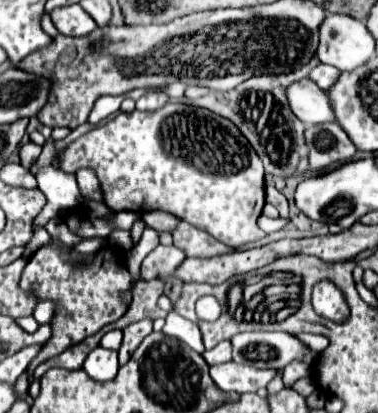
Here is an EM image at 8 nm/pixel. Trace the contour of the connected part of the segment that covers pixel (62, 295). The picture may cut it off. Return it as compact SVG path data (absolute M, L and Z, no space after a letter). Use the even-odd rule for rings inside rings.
M53 238L53 246L41 248L23 268L21 274L21 290L33 292L39 302L51 300L55 304L55 316L51 318L53 336L47 340L45 346L41 346L39 354L31 360L27 366L29 382L33 382L33 370L45 362L47 358L57 356L59 352L67 350L73 344L79 344L87 336L93 336L99 328L103 328L109 322L117 322L123 316L128 306L121 301L121 294L127 292L132 284L132 276L125 268L119 266L119 250L105 248L99 250L93 260L87 264L87 268L75 268L69 264L71 258L83 260L83 254L69 254L69 248L61 244L57 238Z

